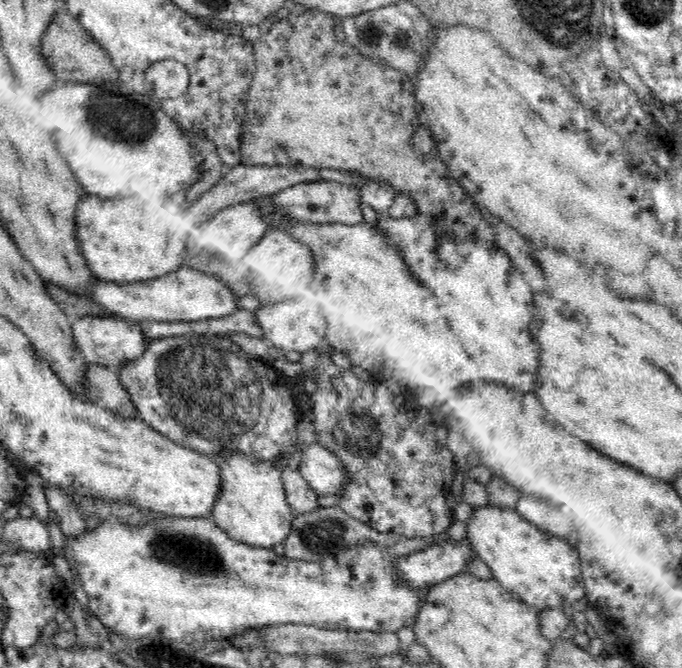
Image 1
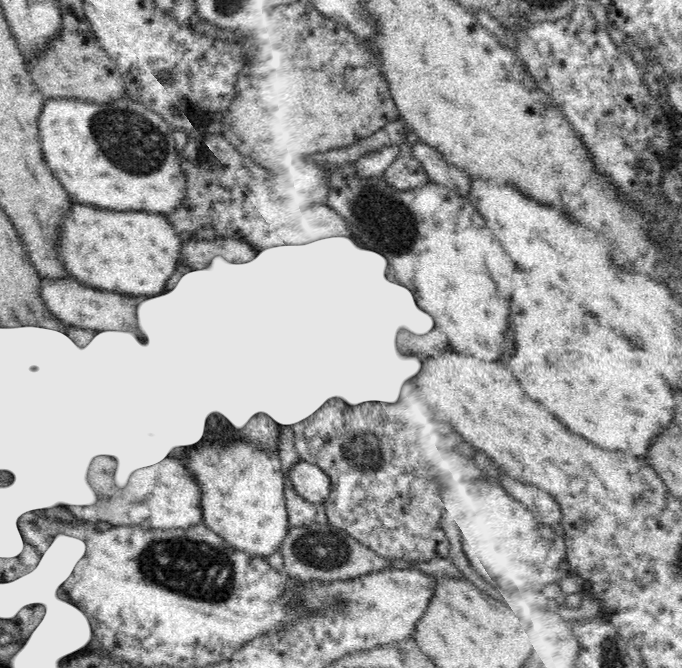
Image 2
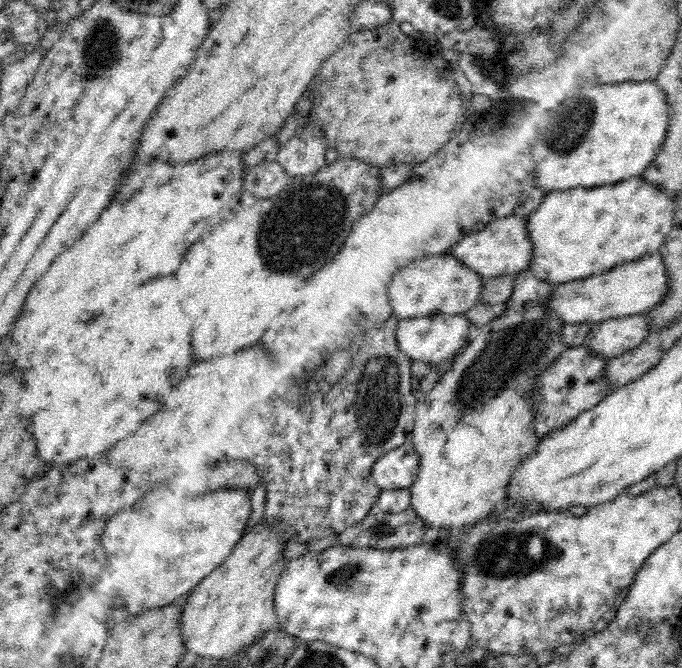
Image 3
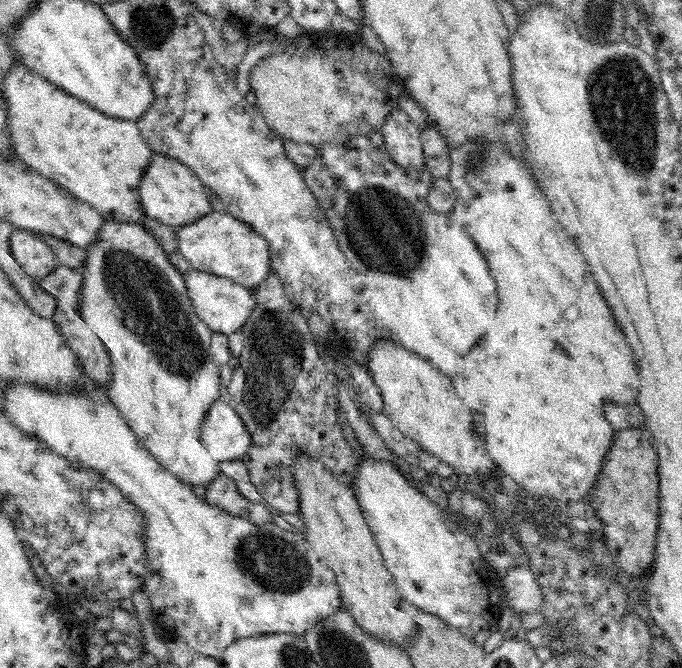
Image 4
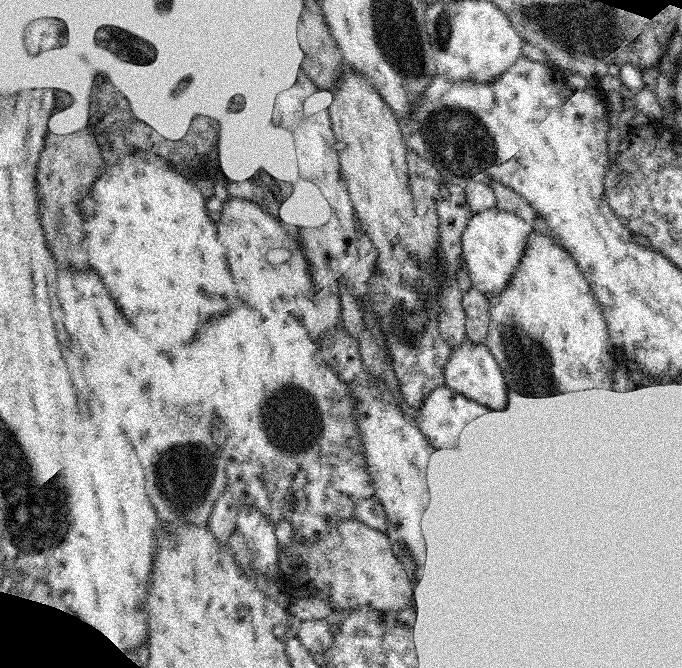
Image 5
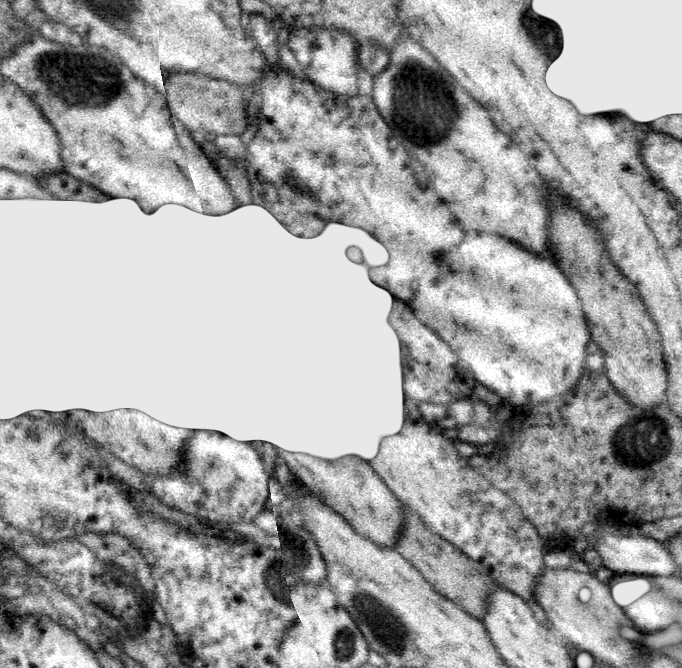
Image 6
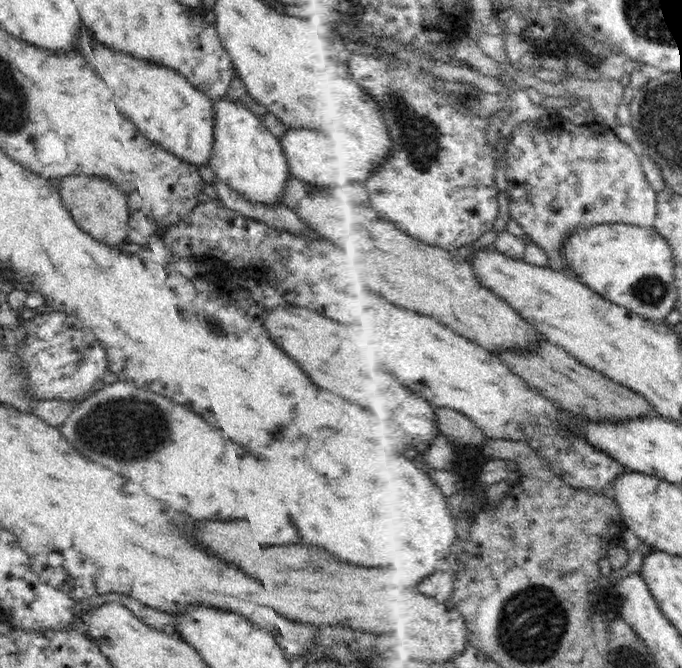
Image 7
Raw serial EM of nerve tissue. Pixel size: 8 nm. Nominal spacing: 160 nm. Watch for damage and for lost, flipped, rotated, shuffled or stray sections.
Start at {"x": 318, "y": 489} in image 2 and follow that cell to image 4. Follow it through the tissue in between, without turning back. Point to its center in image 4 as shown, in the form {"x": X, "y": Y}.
{"x": 224, "y": 438}

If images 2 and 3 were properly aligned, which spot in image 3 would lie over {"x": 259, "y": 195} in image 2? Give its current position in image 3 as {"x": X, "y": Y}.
{"x": 425, "y": 197}

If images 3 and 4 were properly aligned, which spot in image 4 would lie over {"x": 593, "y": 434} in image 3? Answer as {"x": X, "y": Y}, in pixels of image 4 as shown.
{"x": 78, "y": 376}

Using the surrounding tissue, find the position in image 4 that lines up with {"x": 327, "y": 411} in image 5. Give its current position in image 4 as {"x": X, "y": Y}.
{"x": 340, "y": 239}

